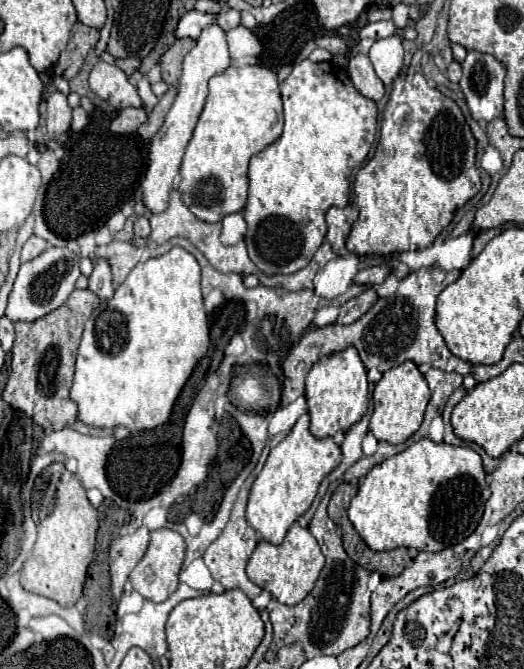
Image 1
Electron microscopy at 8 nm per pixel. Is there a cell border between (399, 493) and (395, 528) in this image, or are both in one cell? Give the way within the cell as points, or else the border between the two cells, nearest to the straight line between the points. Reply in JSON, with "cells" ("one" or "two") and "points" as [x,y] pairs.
{"cells":"one","points":[[394,507]]}

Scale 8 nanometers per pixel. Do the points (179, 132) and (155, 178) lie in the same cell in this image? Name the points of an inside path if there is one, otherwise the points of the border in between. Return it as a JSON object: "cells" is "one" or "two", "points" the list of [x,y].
{"cells":"one","points":[[167,156]]}

